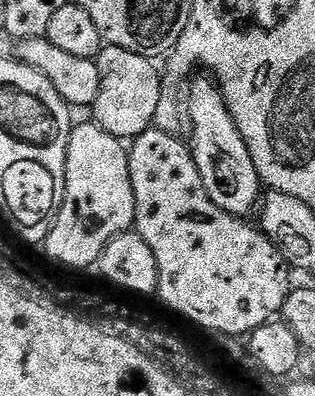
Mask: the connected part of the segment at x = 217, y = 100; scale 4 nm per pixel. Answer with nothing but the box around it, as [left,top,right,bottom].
[186,78,262,219]

